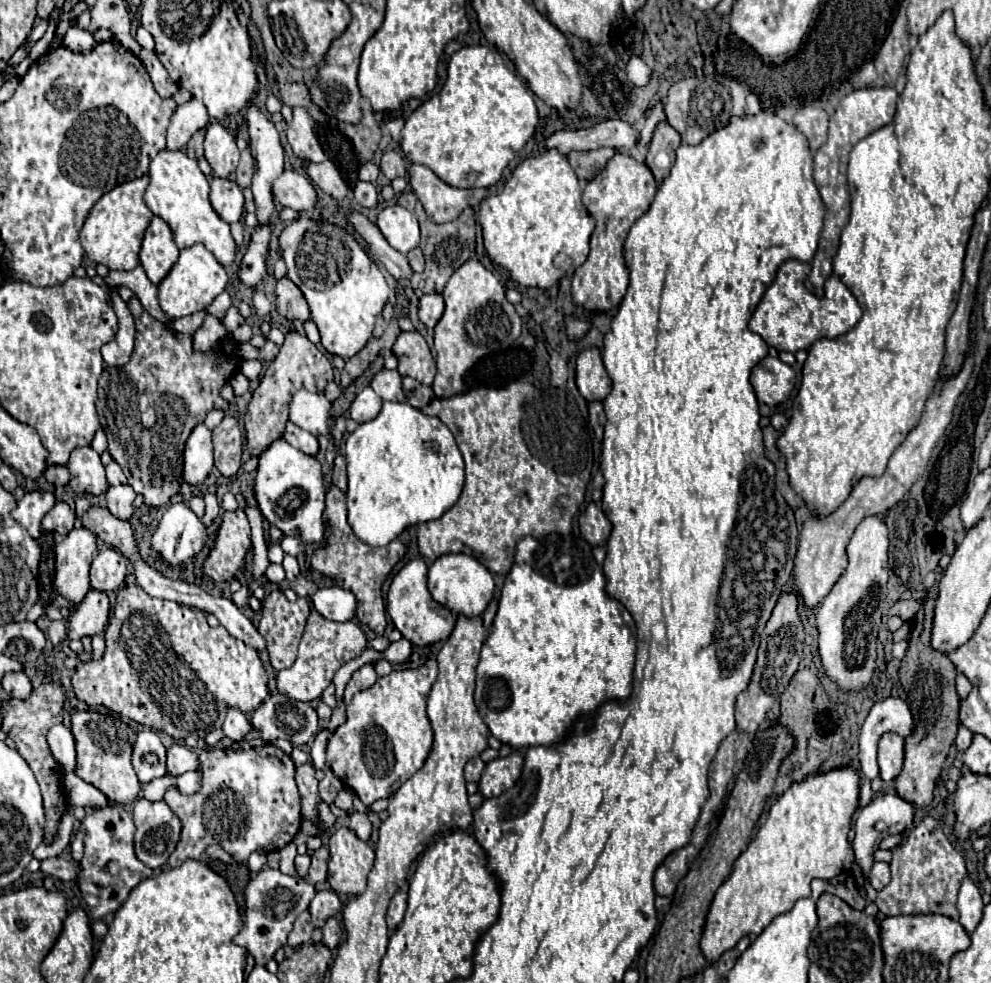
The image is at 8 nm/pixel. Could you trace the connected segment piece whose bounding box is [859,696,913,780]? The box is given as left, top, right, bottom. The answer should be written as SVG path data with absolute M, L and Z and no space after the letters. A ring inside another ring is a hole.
M895 696L883 698L873 704L867 720L859 734L859 762L865 778L875 780L879 776L877 766L877 742L885 732L895 732L899 736L911 734L913 716L909 706Z

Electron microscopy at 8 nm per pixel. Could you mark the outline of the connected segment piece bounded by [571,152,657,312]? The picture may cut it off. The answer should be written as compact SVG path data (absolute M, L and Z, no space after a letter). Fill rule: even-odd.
M617 152L607 162L607 168L585 186L583 206L597 220L597 226L593 232L589 258L575 270L573 276L571 296L575 306L581 306L585 312L609 312L619 306L629 284L629 270L623 260L623 242L629 234L629 228L647 212L655 192L657 182L651 170L621 152Z

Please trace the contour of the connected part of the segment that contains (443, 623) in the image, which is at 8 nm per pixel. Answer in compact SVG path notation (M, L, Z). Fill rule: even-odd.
M421 558L407 562L399 574L393 578L387 594L387 614L391 616L397 630L415 646L429 646L435 642L445 642L455 628L457 616L443 604L435 602L427 590L427 566Z

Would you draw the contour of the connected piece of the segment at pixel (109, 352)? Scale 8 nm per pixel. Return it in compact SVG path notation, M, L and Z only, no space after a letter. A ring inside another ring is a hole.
M113 288L111 292L111 302L113 302L113 310L119 318L117 324L117 334L115 338L103 346L103 360L107 366L123 366L129 362L131 352L133 352L133 342L135 342L135 322L133 316L127 308L127 304L121 300L117 288Z

